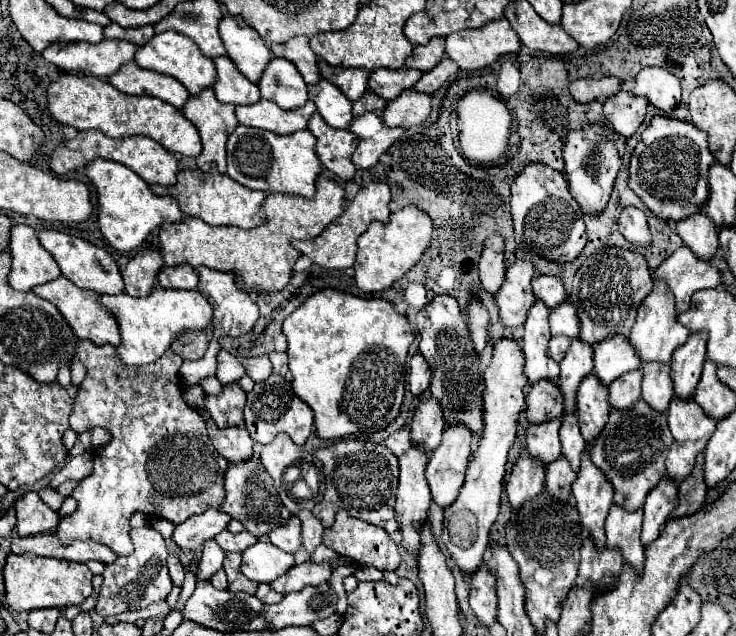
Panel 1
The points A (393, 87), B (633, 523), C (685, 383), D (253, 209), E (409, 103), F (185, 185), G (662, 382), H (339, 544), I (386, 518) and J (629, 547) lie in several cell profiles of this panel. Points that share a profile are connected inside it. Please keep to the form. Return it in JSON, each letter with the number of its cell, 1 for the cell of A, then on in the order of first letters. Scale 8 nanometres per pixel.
{"A":1,"B":2,"C":3,"D":4,"E":5,"F":4,"G":6,"H":7,"I":8,"J":2}

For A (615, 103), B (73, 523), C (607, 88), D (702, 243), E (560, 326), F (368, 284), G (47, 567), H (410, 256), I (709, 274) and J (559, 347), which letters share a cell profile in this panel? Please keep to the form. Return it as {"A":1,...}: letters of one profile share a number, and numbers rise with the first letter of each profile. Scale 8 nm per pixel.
{"A":1,"B":2,"C":3,"D":4,"E":5,"F":6,"G":7,"H":6,"I":8,"J":9}

